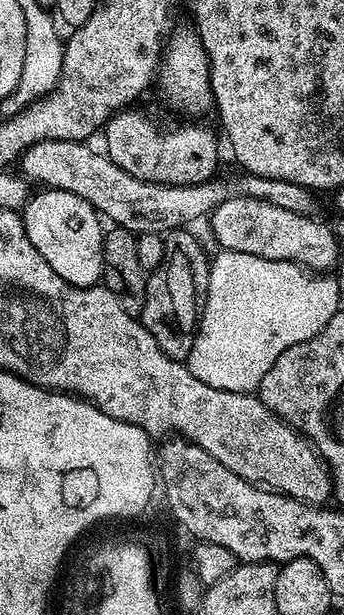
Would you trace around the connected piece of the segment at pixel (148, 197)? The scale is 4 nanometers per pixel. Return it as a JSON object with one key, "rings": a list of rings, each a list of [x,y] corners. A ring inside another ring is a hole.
{"rings":[[[49,140],[48,142],[40,142],[36,146],[32,146],[28,149],[28,151],[22,153],[20,157],[20,165],[22,164],[22,169],[20,169],[21,175],[25,177],[27,181],[31,185],[34,184],[42,184],[38,186],[45,186],[50,190],[57,190],[59,192],[71,192],[72,194],[76,194],[80,198],[84,198],[88,201],[89,204],[92,205],[96,209],[99,214],[101,214],[111,225],[127,228],[129,232],[139,234],[143,232],[156,232],[165,234],[168,232],[174,231],[175,228],[186,228],[187,226],[194,226],[190,224],[194,224],[198,219],[209,217],[210,213],[214,211],[216,206],[220,206],[225,202],[225,200],[231,199],[232,192],[234,196],[251,196],[252,198],[260,198],[261,200],[267,200],[268,202],[272,202],[274,206],[284,206],[284,210],[292,210],[293,213],[298,213],[301,216],[309,216],[311,217],[315,212],[313,212],[318,204],[316,202],[315,196],[317,196],[313,191],[310,191],[307,188],[301,187],[298,184],[293,184],[292,182],[284,182],[283,180],[273,180],[272,178],[260,178],[259,176],[252,176],[249,174],[243,175],[241,178],[243,180],[238,180],[234,184],[234,190],[230,192],[230,188],[225,184],[221,178],[215,178],[212,180],[205,180],[202,184],[193,184],[192,186],[172,186],[171,184],[153,184],[152,182],[148,182],[147,180],[141,180],[140,178],[136,178],[132,174],[128,174],[128,170],[120,170],[120,166],[116,166],[116,162],[112,162],[110,157],[103,154],[101,151],[93,152],[90,149],[91,145],[86,142],[79,142],[76,140]]]}

